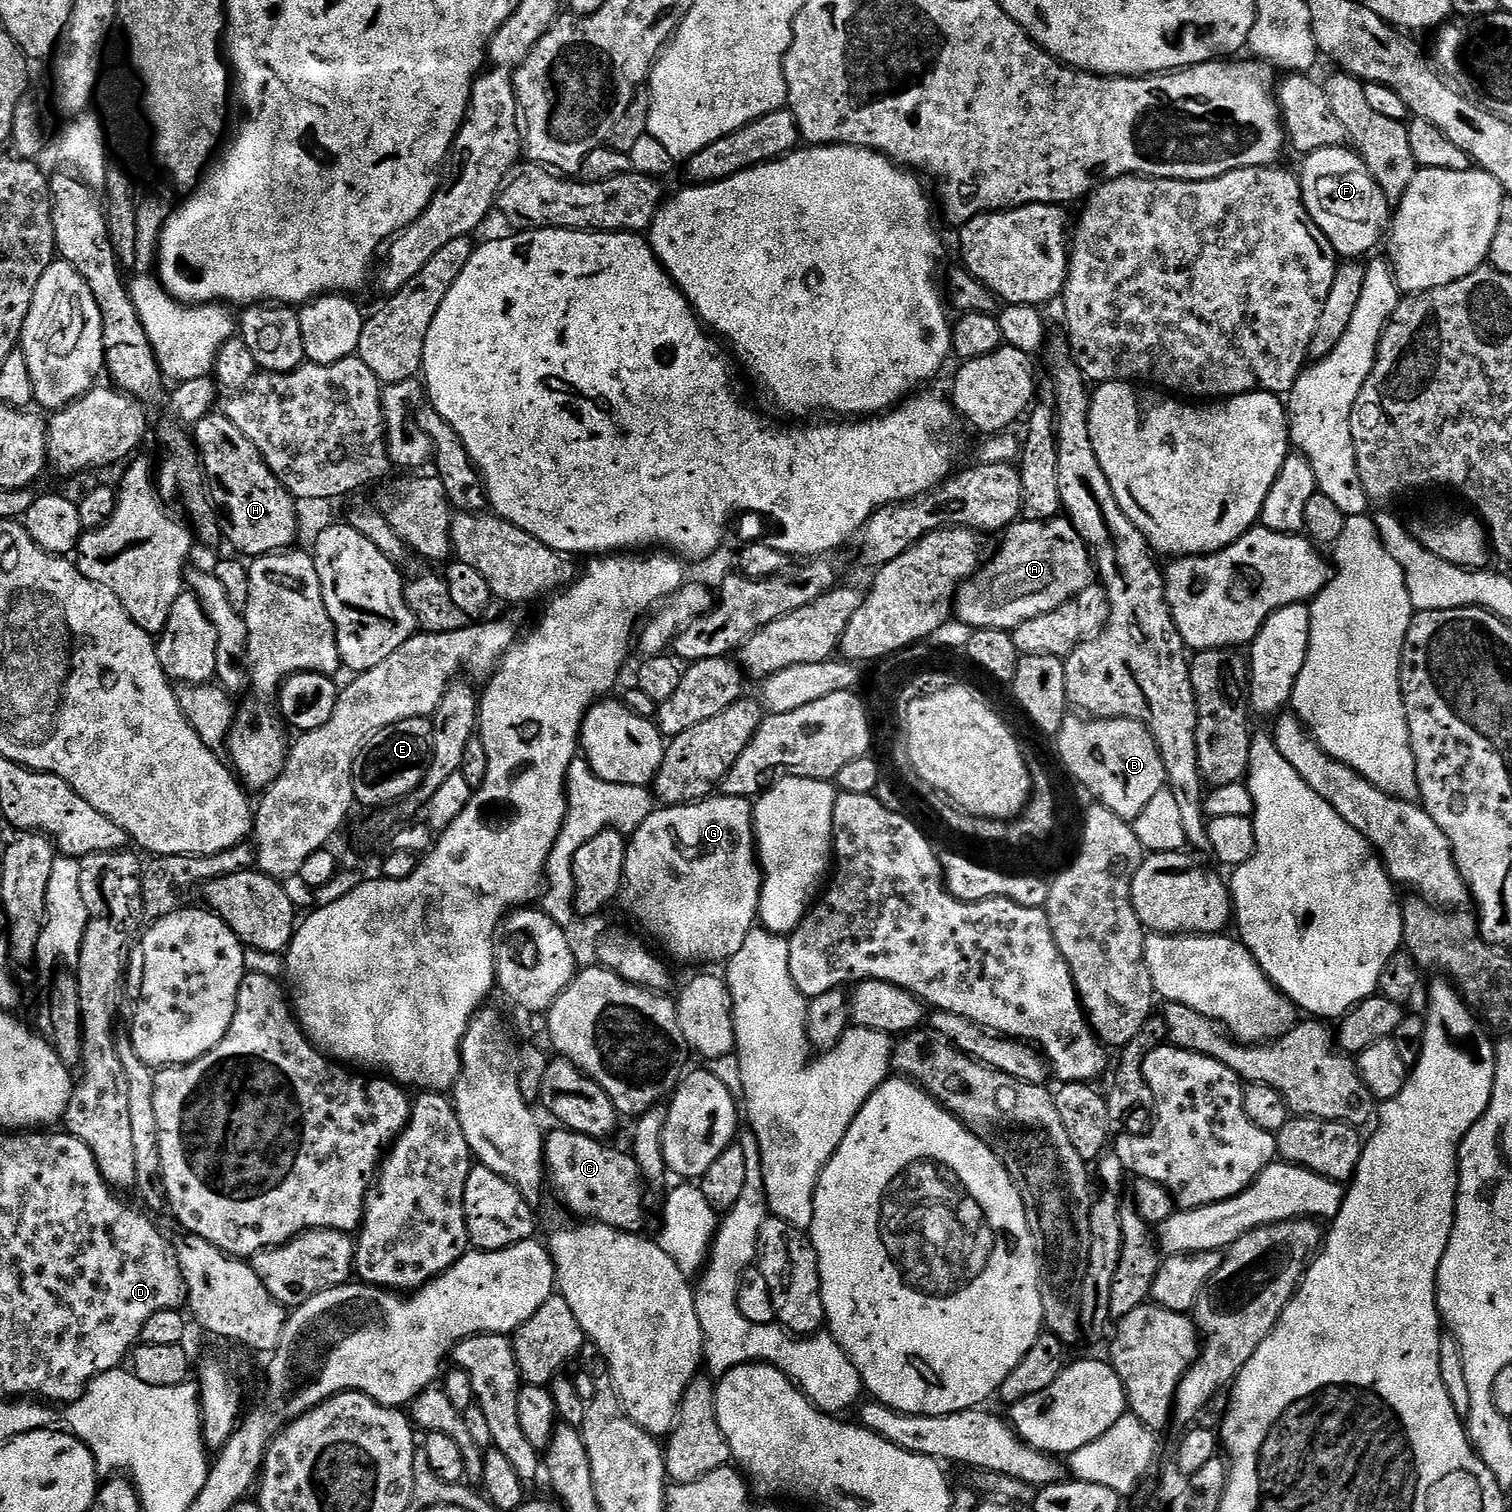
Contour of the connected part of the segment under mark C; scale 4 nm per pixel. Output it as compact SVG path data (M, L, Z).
M563 1126L555 1130L557 1132L549 1131L544 1141L546 1172L561 1202L576 1215L573 1217L609 1224L622 1232L639 1233L644 1224L646 1181L635 1156L607 1148L607 1143Z

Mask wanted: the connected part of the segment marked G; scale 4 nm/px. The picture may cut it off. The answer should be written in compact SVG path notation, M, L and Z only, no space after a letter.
M713 794L706 800L698 800L694 804L673 804L657 807L638 826L636 832L631 833L628 840L628 853L624 867L624 881L622 896L628 899L628 908L636 915L636 920L673 956L676 960L685 960L688 964L716 964L732 959L738 950L742 950L742 942L746 942L746 934L757 923L760 914L760 886L762 873L758 863L758 836L754 831L754 804L751 799L742 796L726 796Z

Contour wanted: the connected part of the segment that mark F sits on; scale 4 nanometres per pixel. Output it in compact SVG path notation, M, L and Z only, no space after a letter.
M1348 146L1319 148L1307 153L1303 160L1304 165L1298 168L1298 179L1310 218L1318 230L1326 234L1337 257L1348 262L1367 257L1367 252L1385 239L1390 224L1390 201L1374 182L1366 162Z

